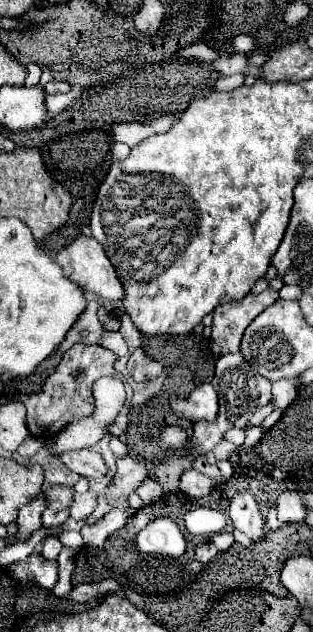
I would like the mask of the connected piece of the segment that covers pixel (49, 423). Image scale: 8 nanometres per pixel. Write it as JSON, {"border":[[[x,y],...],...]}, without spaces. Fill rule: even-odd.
{"border":[[[77,343],[73,345],[69,351],[65,351],[61,363],[57,365],[55,373],[49,375],[45,379],[45,383],[41,385],[41,391],[39,393],[33,393],[33,395],[23,395],[21,397],[21,403],[27,407],[27,427],[31,431],[33,437],[39,437],[39,439],[47,439],[47,437],[53,437],[57,435],[65,425],[69,425],[71,421],[77,421],[90,416],[95,411],[94,398],[92,394],[92,386],[99,377],[103,375],[115,375],[115,365],[117,361],[117,355],[111,353],[109,349],[105,349],[103,345],[85,345],[85,343]]]}

